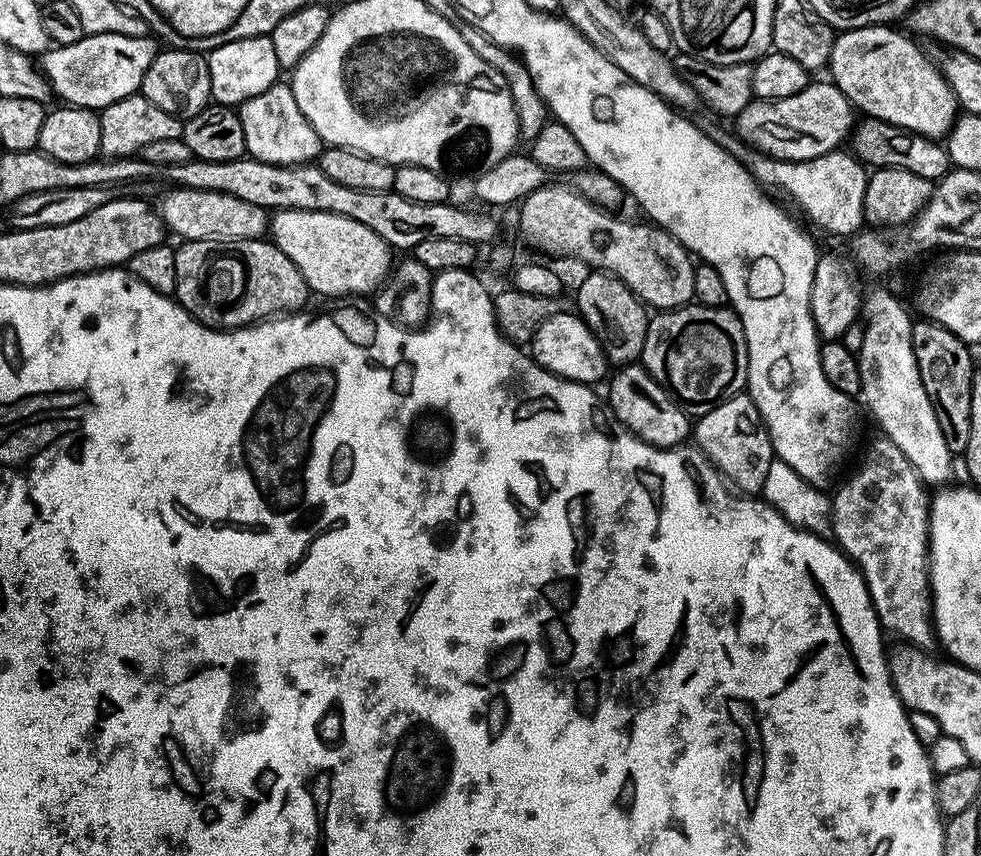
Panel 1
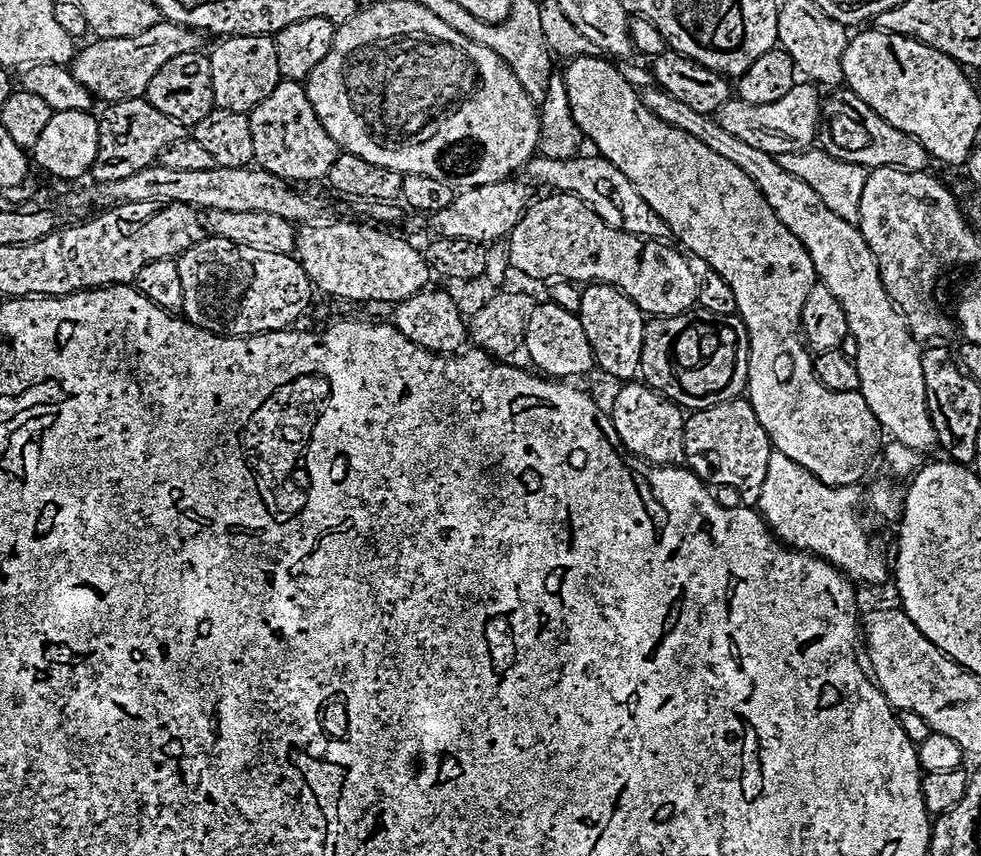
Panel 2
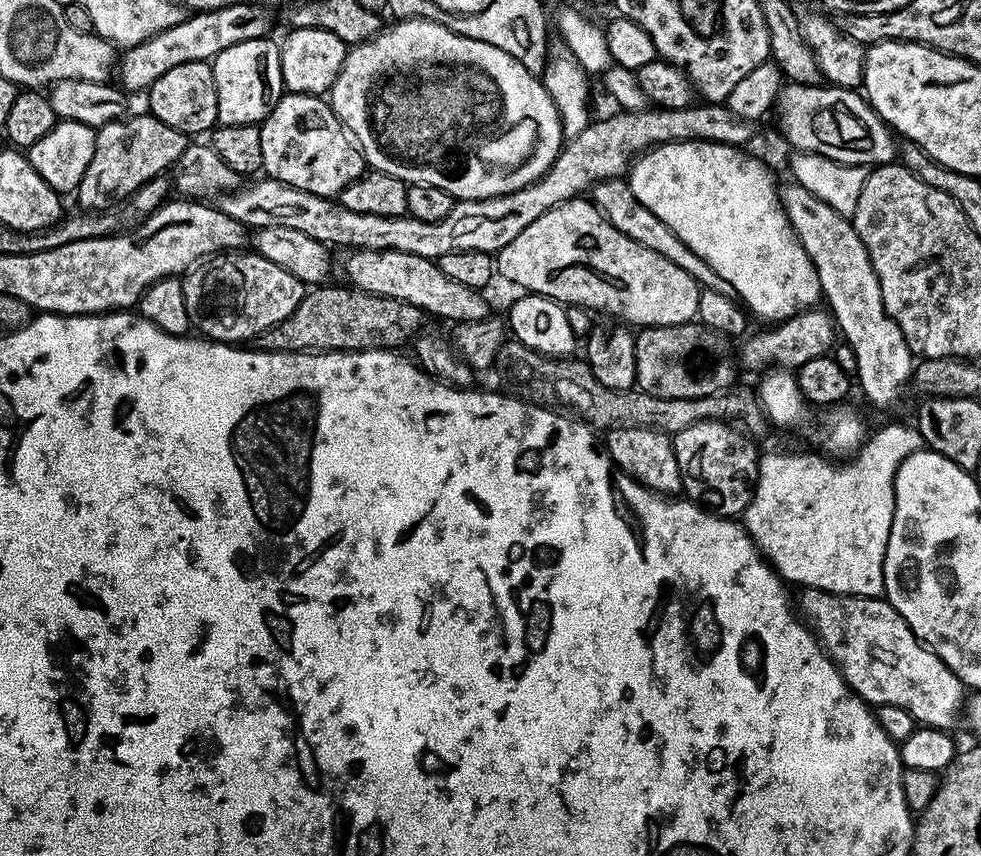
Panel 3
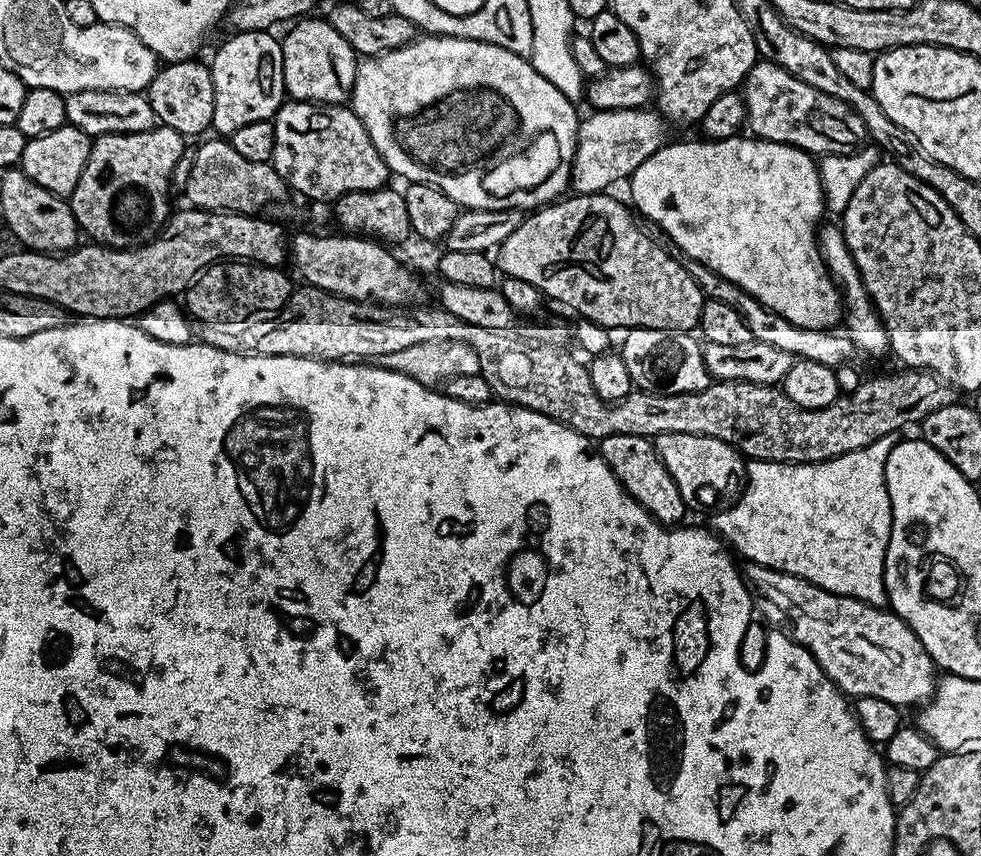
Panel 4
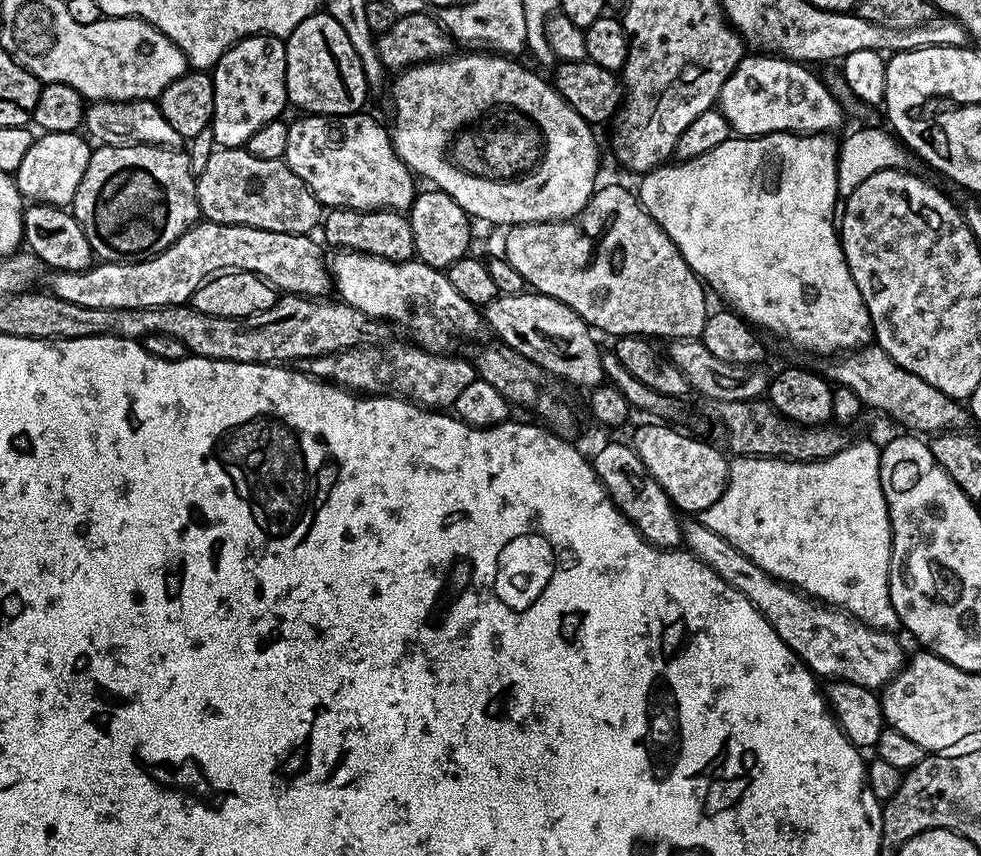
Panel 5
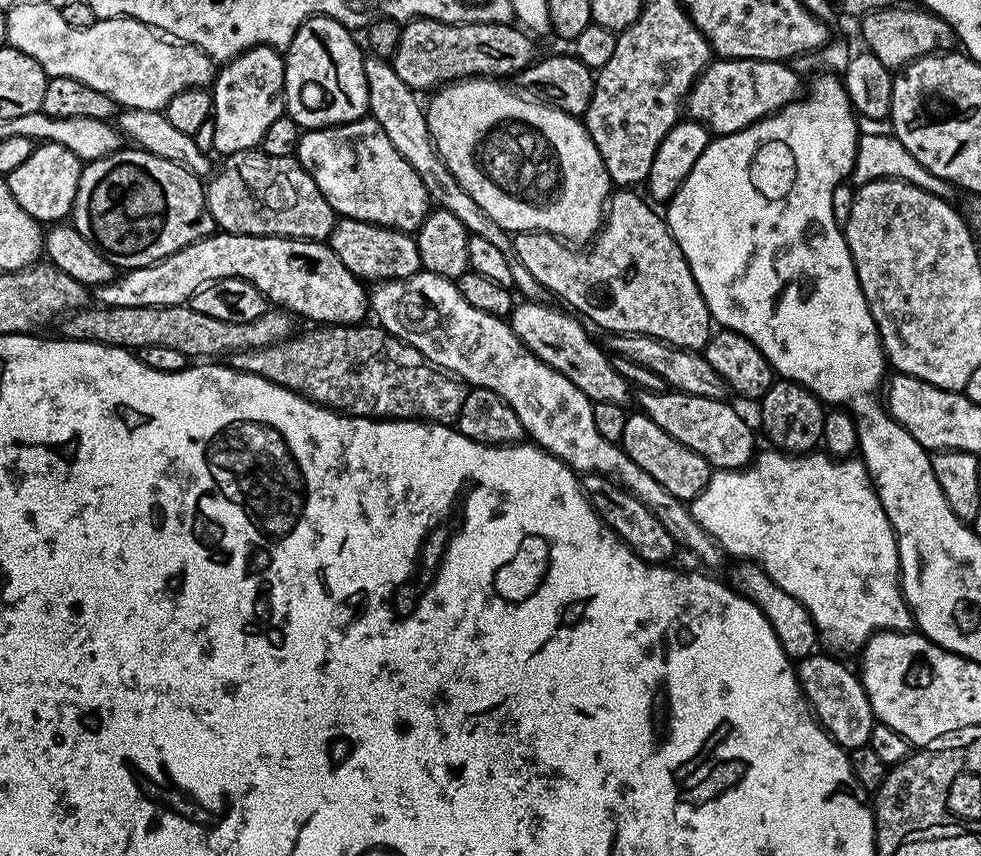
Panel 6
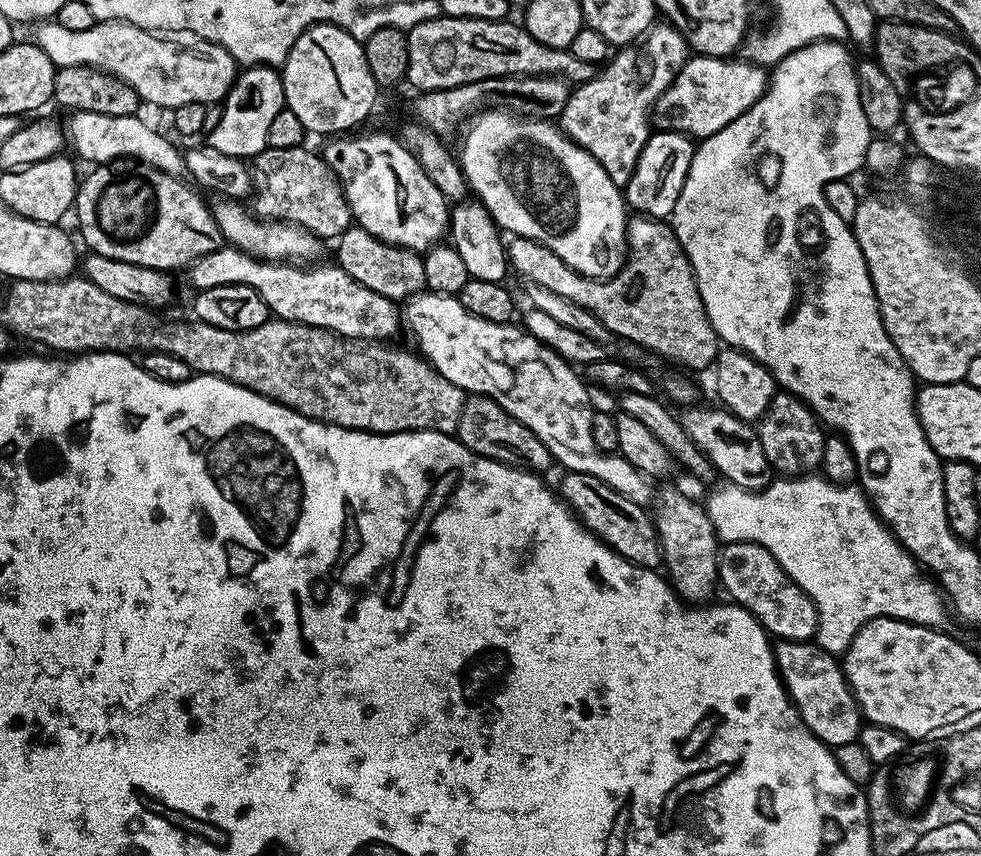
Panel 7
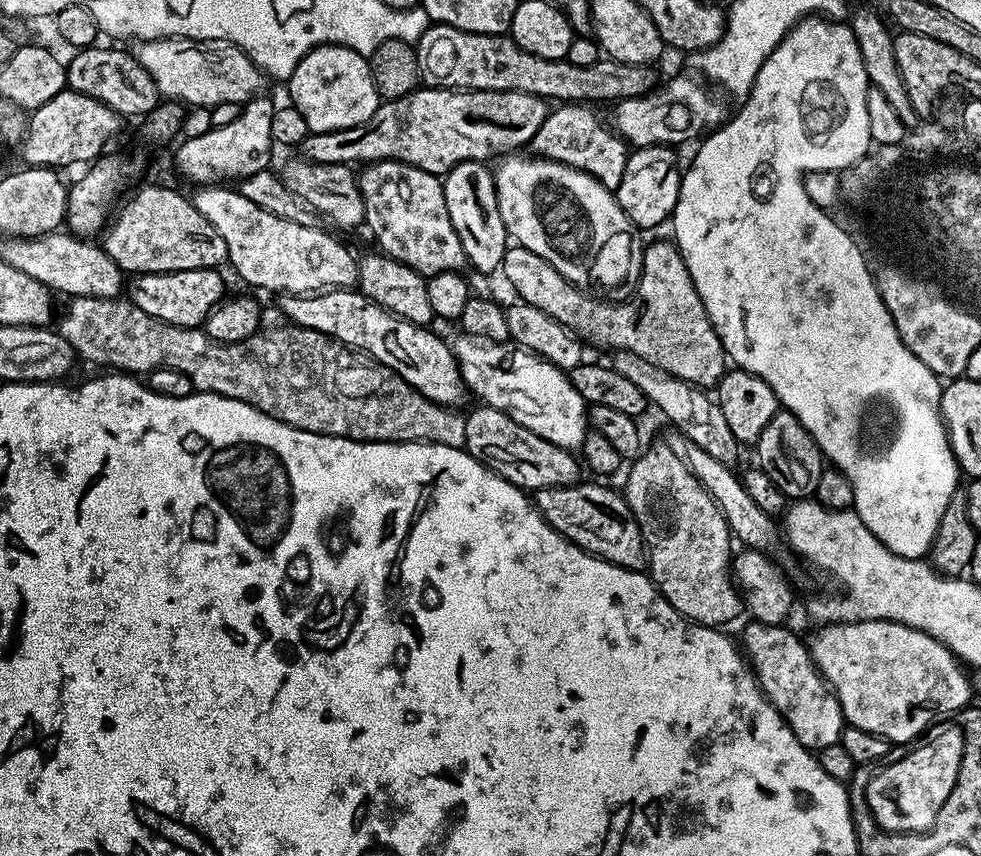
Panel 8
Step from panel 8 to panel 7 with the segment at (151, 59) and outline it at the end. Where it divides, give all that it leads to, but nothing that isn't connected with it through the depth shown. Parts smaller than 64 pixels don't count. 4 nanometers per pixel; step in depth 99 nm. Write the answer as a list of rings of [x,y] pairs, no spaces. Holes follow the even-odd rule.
[[[124,20],[97,22],[90,30],[66,30],[55,22],[44,22],[40,26],[34,36],[34,42],[39,48],[46,50],[46,54],[57,68],[90,66],[114,74],[122,78],[122,82],[129,84],[140,95],[145,105],[153,104],[156,108],[175,110],[178,106],[186,106],[186,102],[219,104],[232,89],[238,75],[236,59],[225,48],[209,40],[203,40],[193,32],[157,34],[149,29],[128,24]]]

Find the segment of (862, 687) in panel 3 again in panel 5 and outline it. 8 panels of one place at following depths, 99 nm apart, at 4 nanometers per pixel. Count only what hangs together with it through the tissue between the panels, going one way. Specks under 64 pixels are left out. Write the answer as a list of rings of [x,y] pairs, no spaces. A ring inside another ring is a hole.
[[[699,518],[685,519],[682,527],[683,547],[709,564],[727,584],[739,590],[763,614],[766,622],[770,622],[778,638],[782,638],[786,646],[793,648],[817,677],[839,678],[851,684],[880,690],[904,667],[904,648],[892,637],[891,631],[871,628],[855,616],[849,616],[835,606],[817,602],[800,589],[785,584],[783,580],[775,580],[769,572],[746,558],[746,554],[738,550],[738,546],[722,538],[722,534],[714,534],[710,526],[702,526]]]

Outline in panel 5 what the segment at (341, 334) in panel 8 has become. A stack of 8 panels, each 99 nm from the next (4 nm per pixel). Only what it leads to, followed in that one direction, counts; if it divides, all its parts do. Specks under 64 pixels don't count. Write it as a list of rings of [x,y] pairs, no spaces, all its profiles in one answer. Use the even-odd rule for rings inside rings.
[[[197,222],[186,229],[169,248],[162,250],[149,260],[134,260],[131,264],[114,264],[111,262],[96,262],[84,272],[53,271],[50,291],[58,298],[66,298],[66,302],[74,302],[77,306],[110,306],[118,310],[127,308],[153,308],[167,304],[186,304],[191,301],[198,286],[206,280],[225,271],[255,272],[267,284],[284,294],[294,296],[311,296],[324,298],[333,291],[332,273],[329,261],[324,260],[320,253],[321,245],[312,241],[313,237],[298,232],[271,232],[258,230],[250,226],[237,224],[213,224],[211,222]]]

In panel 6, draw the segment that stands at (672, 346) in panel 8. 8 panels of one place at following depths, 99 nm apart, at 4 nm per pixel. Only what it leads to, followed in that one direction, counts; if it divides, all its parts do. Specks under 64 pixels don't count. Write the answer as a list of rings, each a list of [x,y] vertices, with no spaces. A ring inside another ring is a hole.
[[[616,190],[611,193],[603,225],[596,233],[594,243],[588,246],[593,248],[579,252],[576,249],[579,247],[569,246],[549,232],[522,232],[515,237],[517,256],[557,301],[565,300],[569,304],[565,305],[573,313],[579,314],[585,321],[593,320],[598,327],[605,328],[605,333],[652,336],[675,348],[703,350],[714,331],[712,315],[678,242],[672,237],[667,219],[661,213],[659,216],[651,208],[653,205],[636,192],[639,191]]]

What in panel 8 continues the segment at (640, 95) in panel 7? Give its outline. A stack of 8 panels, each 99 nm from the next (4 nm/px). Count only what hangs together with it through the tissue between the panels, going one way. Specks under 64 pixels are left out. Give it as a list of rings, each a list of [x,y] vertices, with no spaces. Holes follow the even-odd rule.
[[[561,103],[553,107],[548,113],[546,122],[542,122],[540,127],[539,155],[543,159],[588,172],[603,188],[614,190],[618,182],[622,182],[630,148],[609,127],[605,117],[603,120],[595,110],[597,110],[595,107],[587,103]]]

